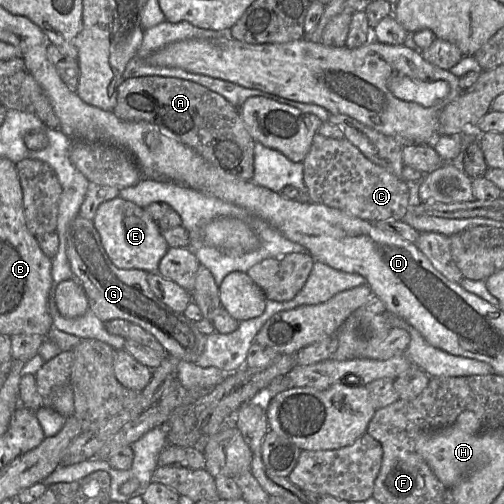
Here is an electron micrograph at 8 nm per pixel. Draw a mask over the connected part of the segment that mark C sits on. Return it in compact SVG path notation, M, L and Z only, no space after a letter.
M317 132L302 163L307 198L312 203L339 209L365 221L402 220L406 214L410 184L371 162L344 137L333 139Z

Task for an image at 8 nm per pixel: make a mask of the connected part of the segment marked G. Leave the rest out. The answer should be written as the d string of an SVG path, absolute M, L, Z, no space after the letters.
M80 214L68 225L66 254L73 273L85 291L91 310L103 322L124 319L151 333L164 347L166 354L180 361L195 363L204 351L207 336L201 333L183 313L164 304L148 284L149 272L141 269L122 269L108 256L92 220Z

